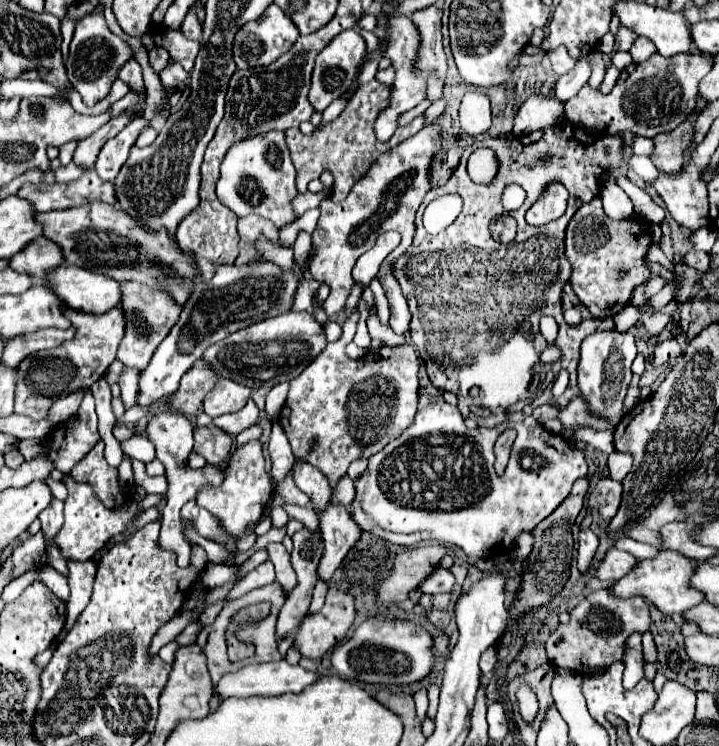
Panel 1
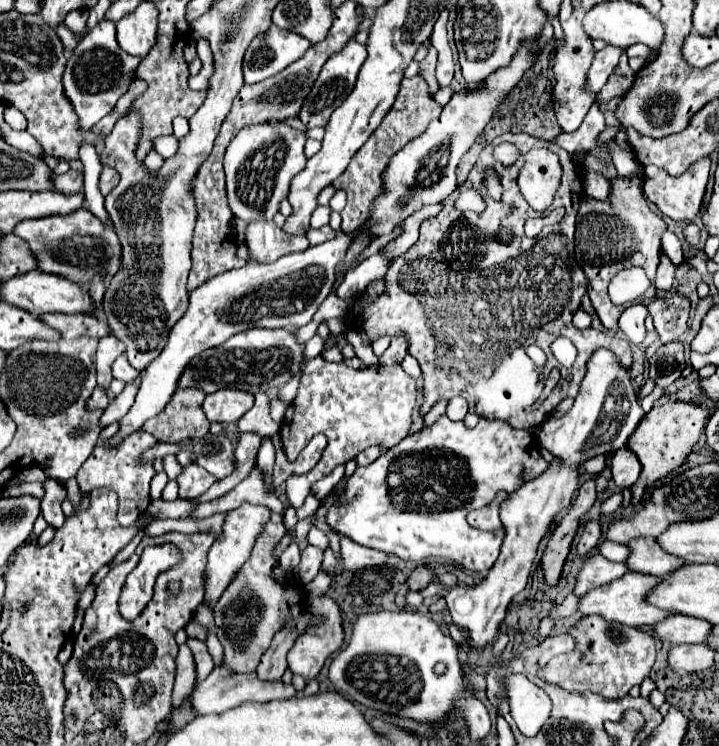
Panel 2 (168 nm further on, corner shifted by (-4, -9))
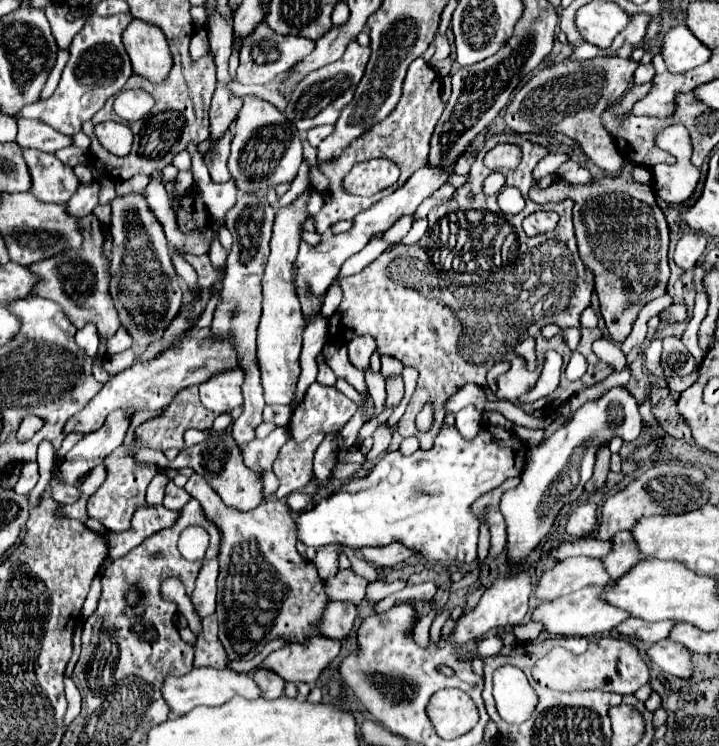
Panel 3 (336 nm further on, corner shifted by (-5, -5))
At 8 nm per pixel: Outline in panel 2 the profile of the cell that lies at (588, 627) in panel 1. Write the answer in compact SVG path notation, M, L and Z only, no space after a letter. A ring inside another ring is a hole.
M587 617L587 621L579 621L569 633L577 639L577 649L573 653L553 657L537 671L537 677L547 683L553 683L569 693L591 691L607 699L621 699L631 691L631 687L641 685L641 681L649 677L655 663L655 641L647 631L611 625L601 617Z

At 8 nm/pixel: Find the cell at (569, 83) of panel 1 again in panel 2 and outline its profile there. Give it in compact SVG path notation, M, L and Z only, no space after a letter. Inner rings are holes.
M607 45L605 49L601 49L599 53L595 53L593 65L587 73L587 89L593 93L599 93L599 89L605 85L607 77L613 73L615 65L619 63L619 57L625 49L623 47L615 47L615 45Z

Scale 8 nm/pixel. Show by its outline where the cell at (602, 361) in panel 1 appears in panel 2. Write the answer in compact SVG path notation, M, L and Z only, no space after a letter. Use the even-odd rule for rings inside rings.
M595 351L591 361L587 363L587 373L571 411L563 417L549 417L535 429L535 439L555 459L549 461L545 473L523 483L501 503L499 517L505 529L505 539L489 575L479 585L473 585L469 589L465 585L455 585L445 595L453 623L469 631L473 649L483 649L489 641L495 639L497 629L505 619L507 605L519 591L525 589L533 559L537 555L537 547L547 535L555 515L571 505L573 493L579 487L579 477L583 475L583 463L591 457L613 453L625 447L643 415L645 411L637 403L629 371L619 365L617 357L611 351Z

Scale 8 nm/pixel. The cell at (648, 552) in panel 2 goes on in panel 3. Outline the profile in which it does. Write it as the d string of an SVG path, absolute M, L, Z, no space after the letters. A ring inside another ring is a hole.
M620 531L614 539L614 549L602 557L602 563L606 567L606 571L610 573L612 579L628 573L628 569L632 569L632 565L636 565L636 561L640 561L640 549L636 549L636 541L632 541L630 531Z

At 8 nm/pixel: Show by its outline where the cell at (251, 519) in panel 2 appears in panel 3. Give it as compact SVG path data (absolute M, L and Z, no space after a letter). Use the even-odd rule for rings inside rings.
M218 559L202 561L202 569L196 579L196 589L192 593L192 603L200 617L212 615L216 607L216 577L218 577Z

